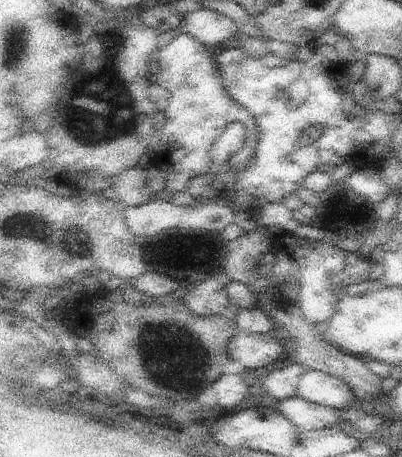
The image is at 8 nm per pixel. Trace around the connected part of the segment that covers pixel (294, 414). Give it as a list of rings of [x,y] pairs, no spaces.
[[[298,394],[277,402],[276,407],[300,432],[331,429],[343,420],[336,408],[310,402]]]

